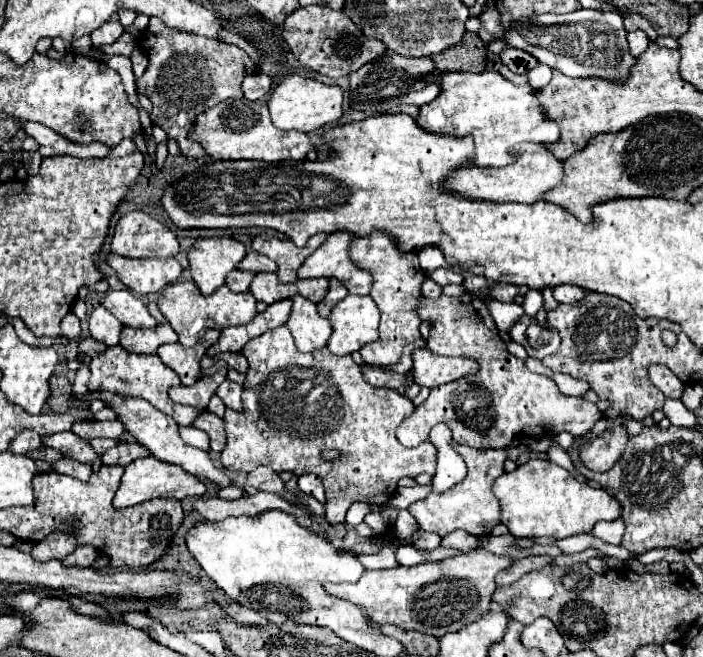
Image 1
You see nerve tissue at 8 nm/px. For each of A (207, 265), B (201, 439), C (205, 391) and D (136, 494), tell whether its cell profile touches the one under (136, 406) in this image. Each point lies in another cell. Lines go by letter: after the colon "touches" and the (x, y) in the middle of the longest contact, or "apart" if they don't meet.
A: apart
B: touches (188, 443)
C: apart
D: touches (178, 466)

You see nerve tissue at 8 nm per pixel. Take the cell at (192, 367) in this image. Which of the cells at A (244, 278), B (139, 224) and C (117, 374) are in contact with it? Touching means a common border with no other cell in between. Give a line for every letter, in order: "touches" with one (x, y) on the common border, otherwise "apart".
A: apart
B: apart
C: touches (168, 367)

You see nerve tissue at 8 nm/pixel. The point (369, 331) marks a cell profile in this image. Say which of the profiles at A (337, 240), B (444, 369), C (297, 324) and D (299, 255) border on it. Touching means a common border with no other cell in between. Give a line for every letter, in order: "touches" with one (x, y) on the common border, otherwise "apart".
A: touches (357, 294)
B: apart
C: touches (331, 330)
D: apart

